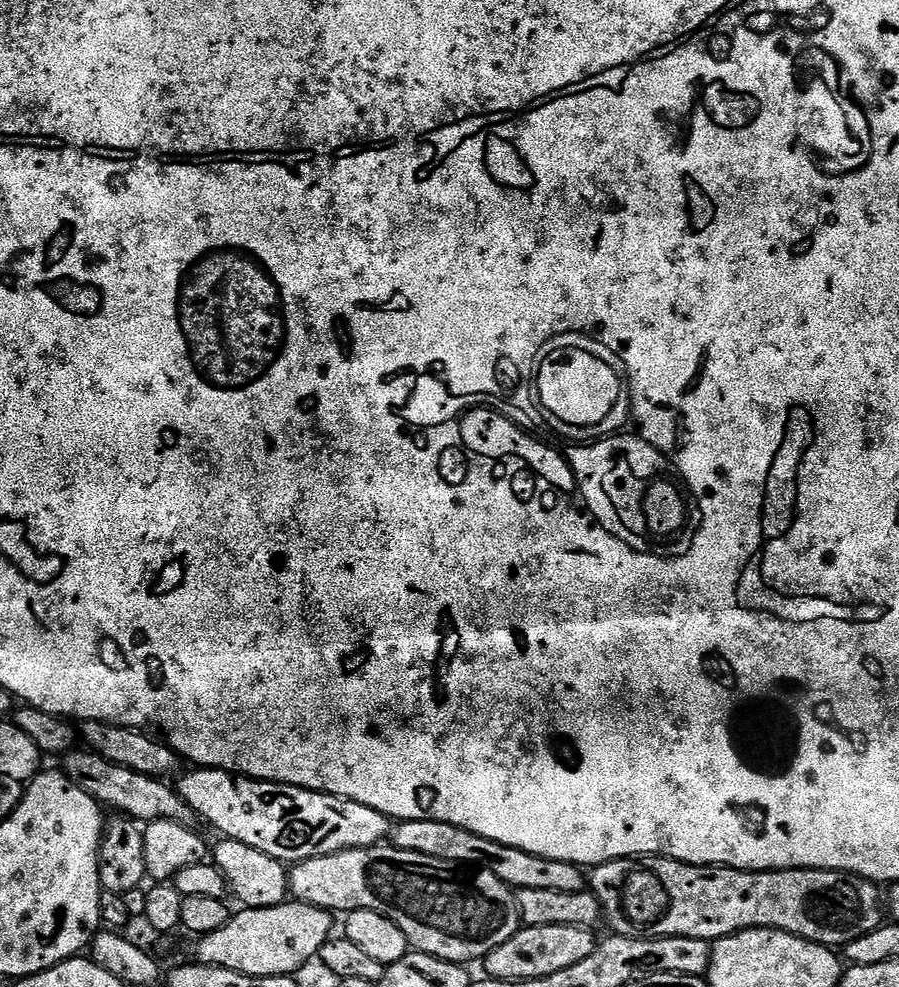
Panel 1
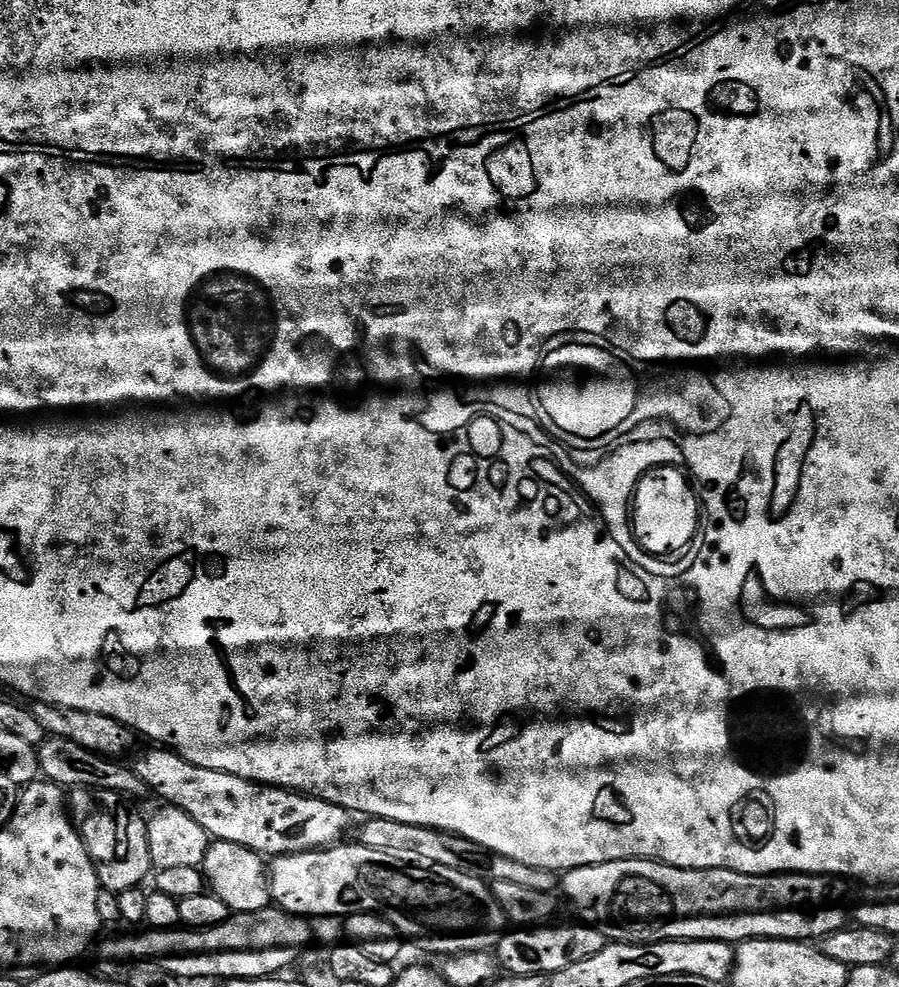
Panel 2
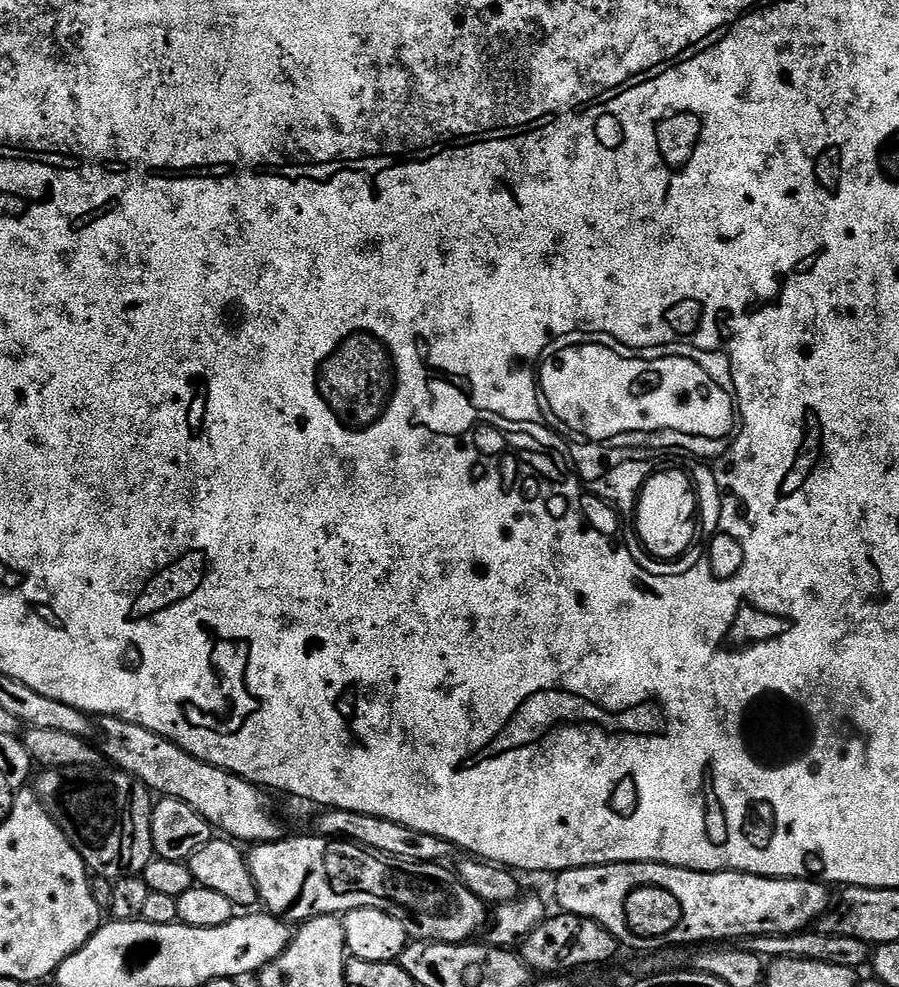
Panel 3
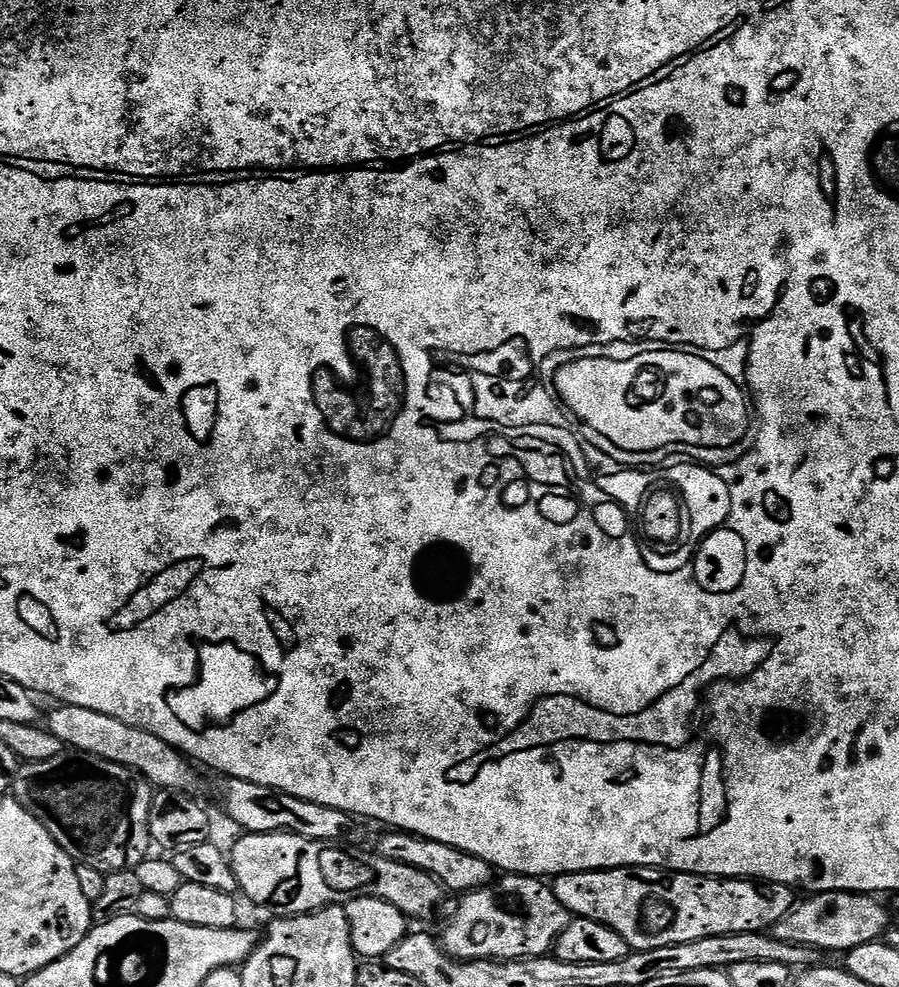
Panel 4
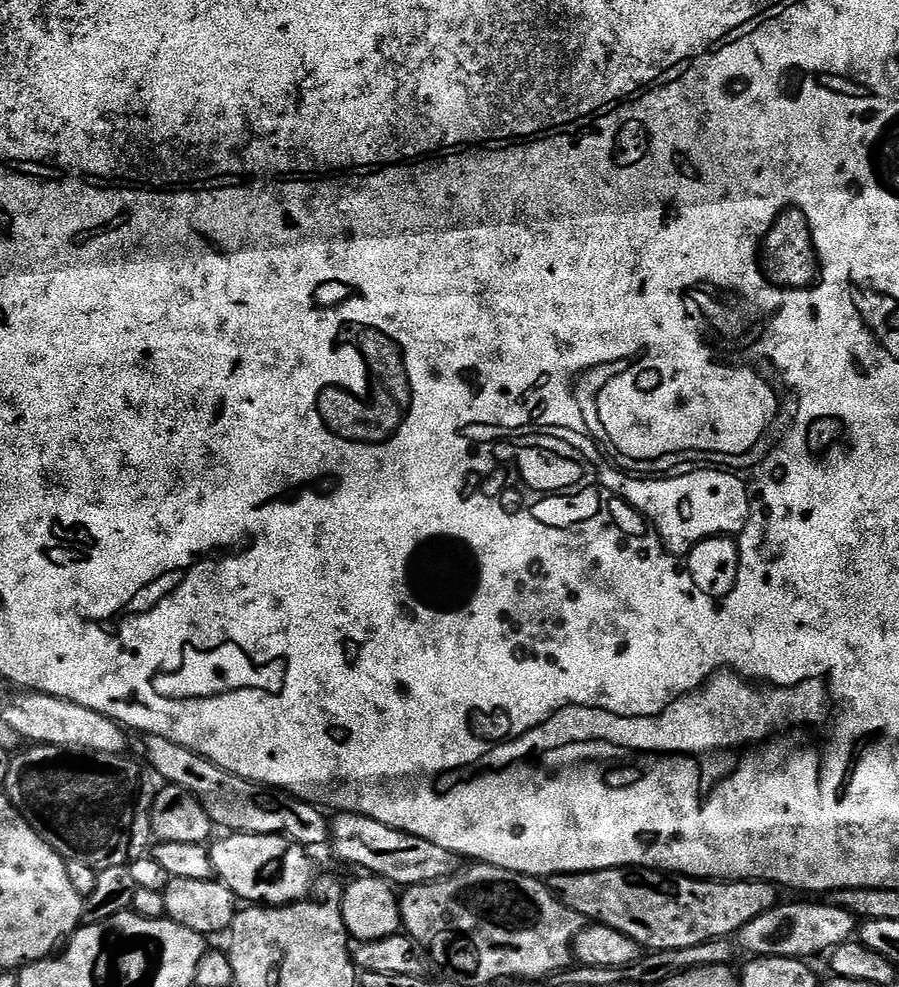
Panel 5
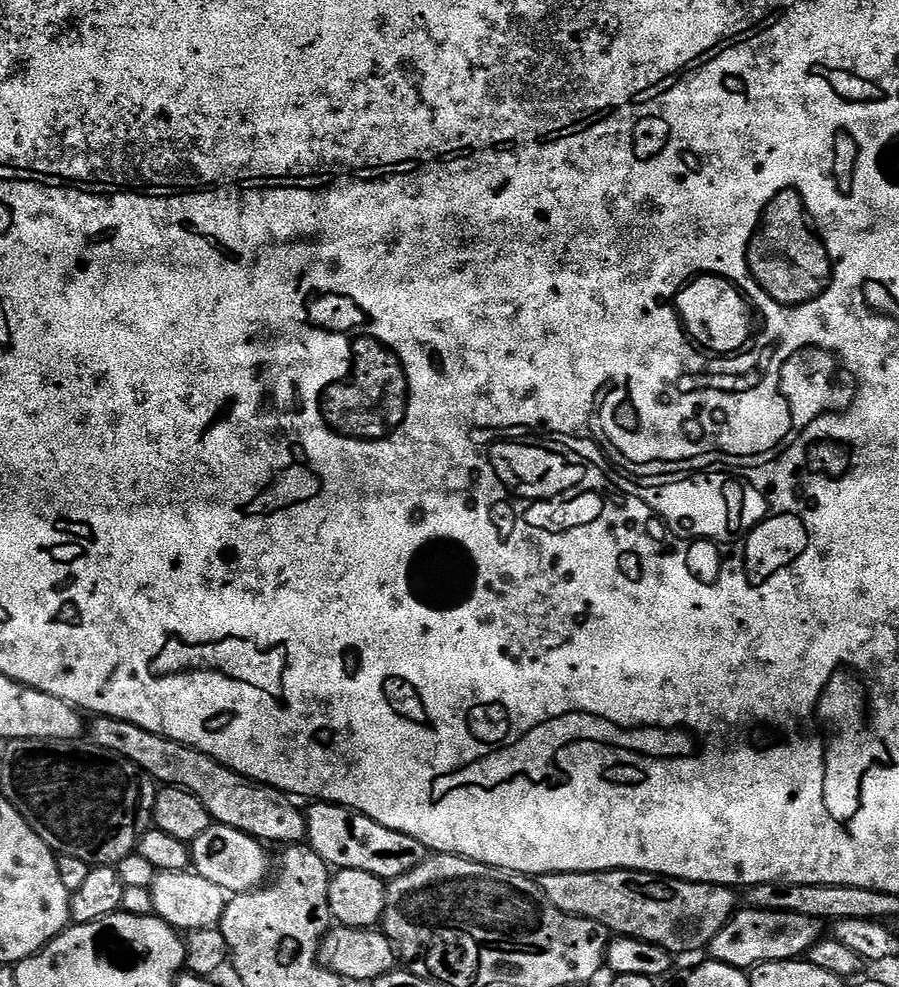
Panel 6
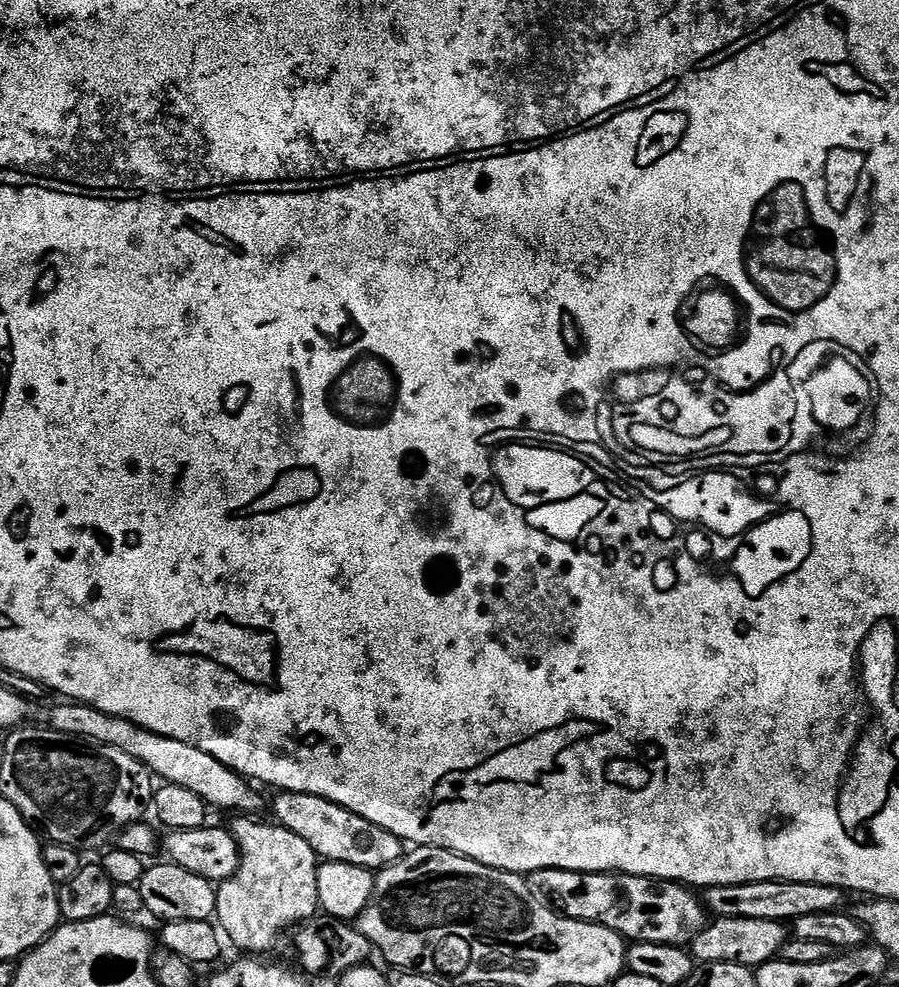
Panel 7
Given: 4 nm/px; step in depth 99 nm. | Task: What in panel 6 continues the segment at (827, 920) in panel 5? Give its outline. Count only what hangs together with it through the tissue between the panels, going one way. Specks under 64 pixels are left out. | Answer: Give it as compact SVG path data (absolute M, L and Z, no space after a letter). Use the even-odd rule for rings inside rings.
M751 906L737 911L726 926L708 944L711 959L735 968L751 970L765 960L794 960L803 957L821 939L821 925L802 914L764 910Z

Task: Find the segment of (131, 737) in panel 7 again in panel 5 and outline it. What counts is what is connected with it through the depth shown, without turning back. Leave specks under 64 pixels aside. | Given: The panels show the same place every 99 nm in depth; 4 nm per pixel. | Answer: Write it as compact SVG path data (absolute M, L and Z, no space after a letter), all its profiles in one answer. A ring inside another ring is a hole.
M148 734L143 737L143 740L144 756L152 763L153 770L161 776L161 781L177 784L186 790L190 790L190 794L194 794L194 798L198 798L198 802L202 802L206 814L210 814L213 825L220 827L221 824L224 830L227 830L229 833L249 832L250 834L287 836L292 843L305 846L313 846L312 844L327 845L329 843L329 817L327 815L324 817L323 814L325 815L325 813L308 800L302 800L299 796L293 796L291 792L282 788L269 788L266 784L256 784L253 780L238 778L234 774L222 770L217 764L205 758L205 756L199 756L197 752L191 752L188 748L178 746L176 741L168 739L167 735Z

